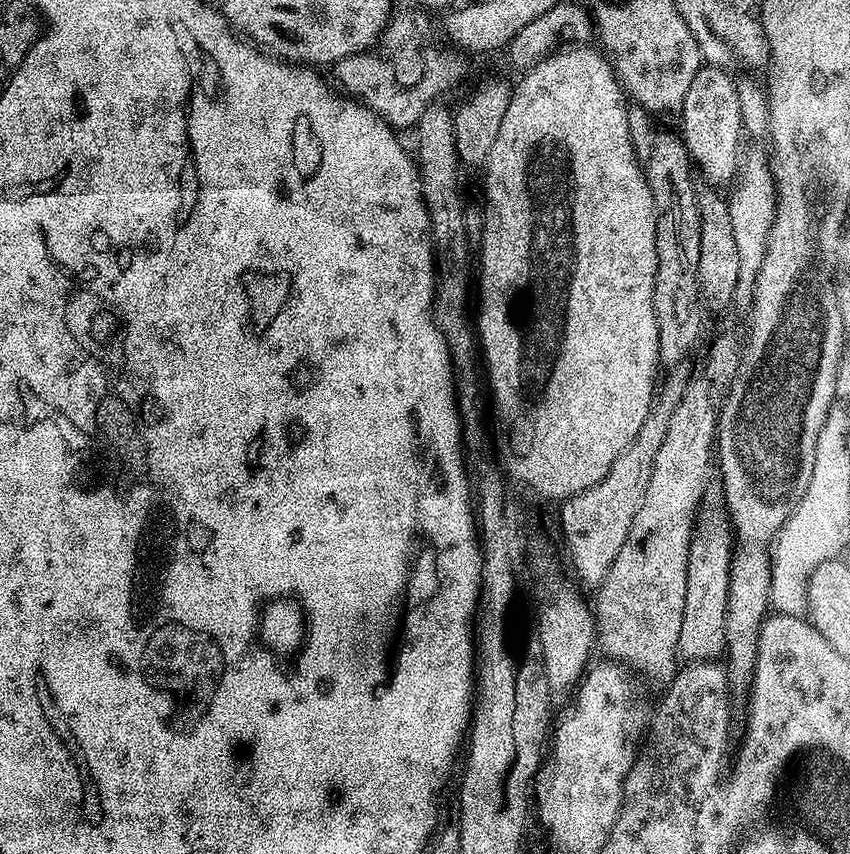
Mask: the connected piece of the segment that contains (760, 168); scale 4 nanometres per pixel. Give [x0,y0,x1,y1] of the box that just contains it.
[728,156,776,286]

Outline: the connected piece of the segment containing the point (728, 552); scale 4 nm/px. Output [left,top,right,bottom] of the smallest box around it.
[677,503,733,662]

